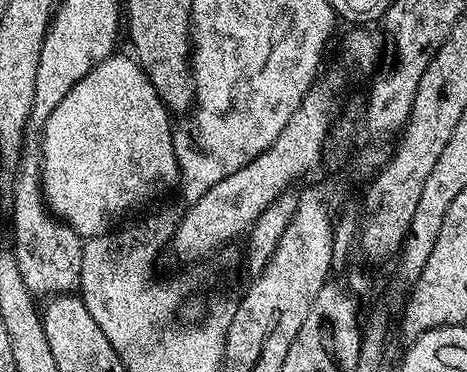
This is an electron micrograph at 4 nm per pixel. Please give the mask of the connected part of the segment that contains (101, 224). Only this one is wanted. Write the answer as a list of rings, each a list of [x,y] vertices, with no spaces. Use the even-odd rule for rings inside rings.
[[[115,54],[88,70],[88,74],[64,94],[60,106],[52,110],[48,122],[40,129],[42,195],[51,213],[65,220],[78,236],[103,236],[123,219],[121,216],[129,208],[173,184],[175,187],[180,177],[170,119],[165,102],[133,55]]]

